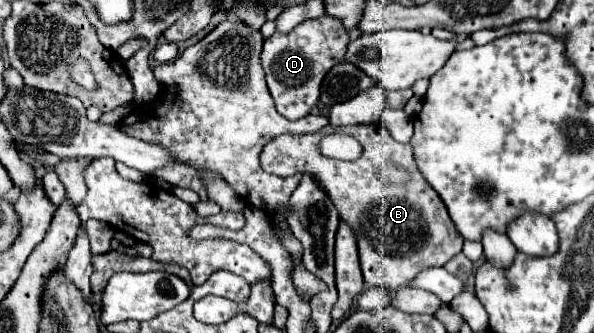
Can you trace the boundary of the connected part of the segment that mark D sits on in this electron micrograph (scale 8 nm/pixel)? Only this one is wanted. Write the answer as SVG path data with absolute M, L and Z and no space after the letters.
M322 16L310 22L302 22L290 34L274 34L264 42L260 60L266 74L268 90L276 102L276 110L288 118L298 120L316 106L320 96L320 84L326 72L344 60L348 46L346 28L342 22L330 16Z

